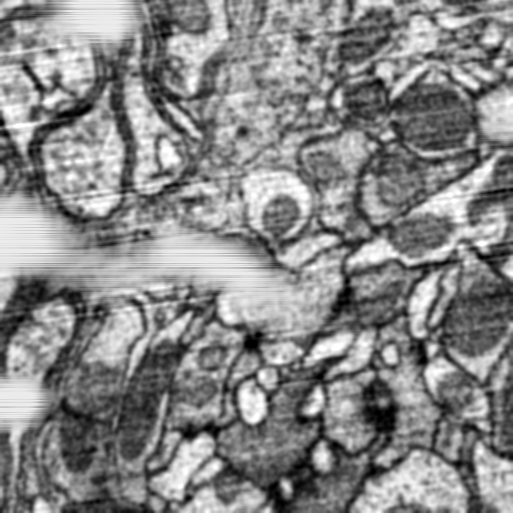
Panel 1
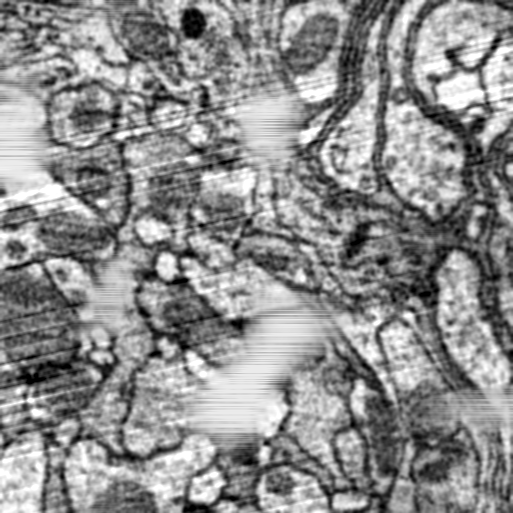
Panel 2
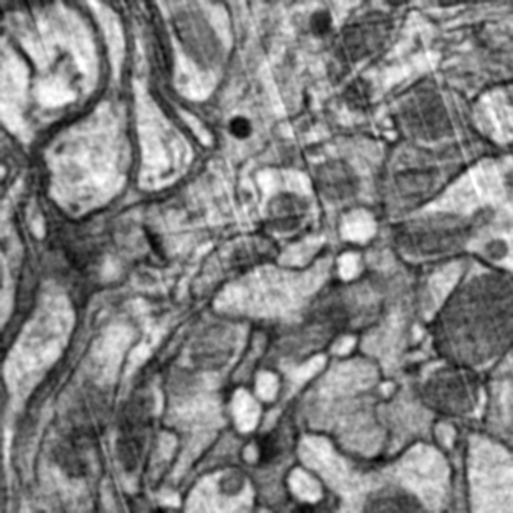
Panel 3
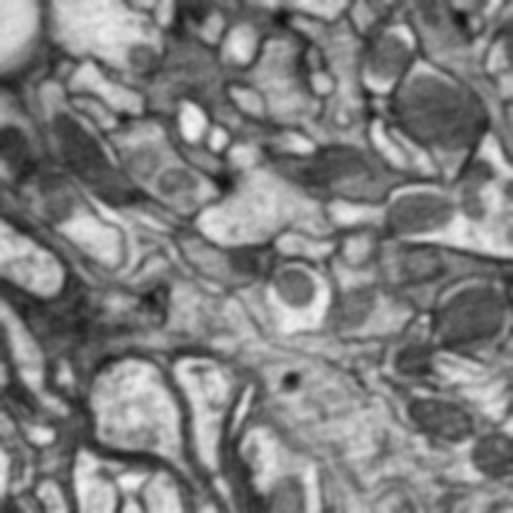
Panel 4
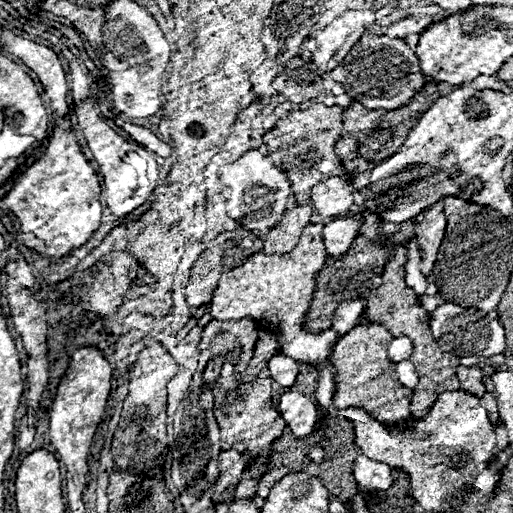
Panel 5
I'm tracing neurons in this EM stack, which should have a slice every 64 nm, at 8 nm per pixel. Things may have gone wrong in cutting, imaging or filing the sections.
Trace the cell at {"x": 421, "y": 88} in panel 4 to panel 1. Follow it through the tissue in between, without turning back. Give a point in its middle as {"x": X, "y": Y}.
{"x": 481, "y": 322}

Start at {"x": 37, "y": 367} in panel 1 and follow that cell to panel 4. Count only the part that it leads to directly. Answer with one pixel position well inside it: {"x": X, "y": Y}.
{"x": 15, "y": 256}

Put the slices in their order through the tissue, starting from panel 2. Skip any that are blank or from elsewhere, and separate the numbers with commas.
2, 3, 5, 4, 1

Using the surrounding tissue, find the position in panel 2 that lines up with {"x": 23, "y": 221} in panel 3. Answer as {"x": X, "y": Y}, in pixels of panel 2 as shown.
{"x": 489, "y": 221}

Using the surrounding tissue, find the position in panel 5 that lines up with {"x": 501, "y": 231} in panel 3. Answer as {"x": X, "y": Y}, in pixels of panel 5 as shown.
{"x": 474, "y": 166}

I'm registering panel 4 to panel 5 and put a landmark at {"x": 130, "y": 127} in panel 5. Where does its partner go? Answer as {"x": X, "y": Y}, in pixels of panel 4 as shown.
{"x": 239, "y": 423}

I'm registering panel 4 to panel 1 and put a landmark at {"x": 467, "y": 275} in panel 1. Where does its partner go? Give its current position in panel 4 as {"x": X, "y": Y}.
{"x": 443, "y": 159}

